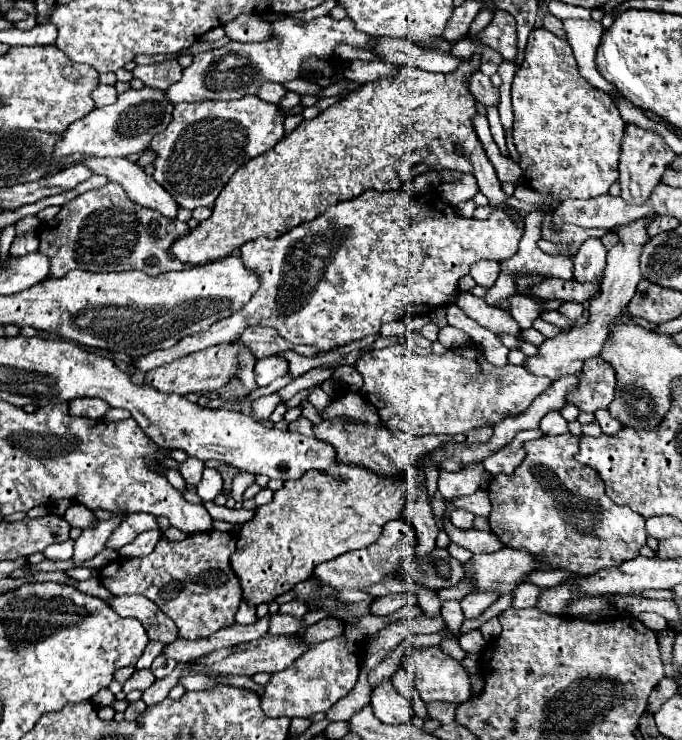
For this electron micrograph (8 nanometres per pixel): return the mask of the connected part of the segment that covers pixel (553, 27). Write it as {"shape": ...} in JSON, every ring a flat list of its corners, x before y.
{"shape":[[548,14,548,16,544,18,544,28,546,28,546,30,550,30,552,34,556,34,558,38,562,36,562,38,566,40,566,32,562,32,562,22,560,22,558,18,554,18,552,14]]}

